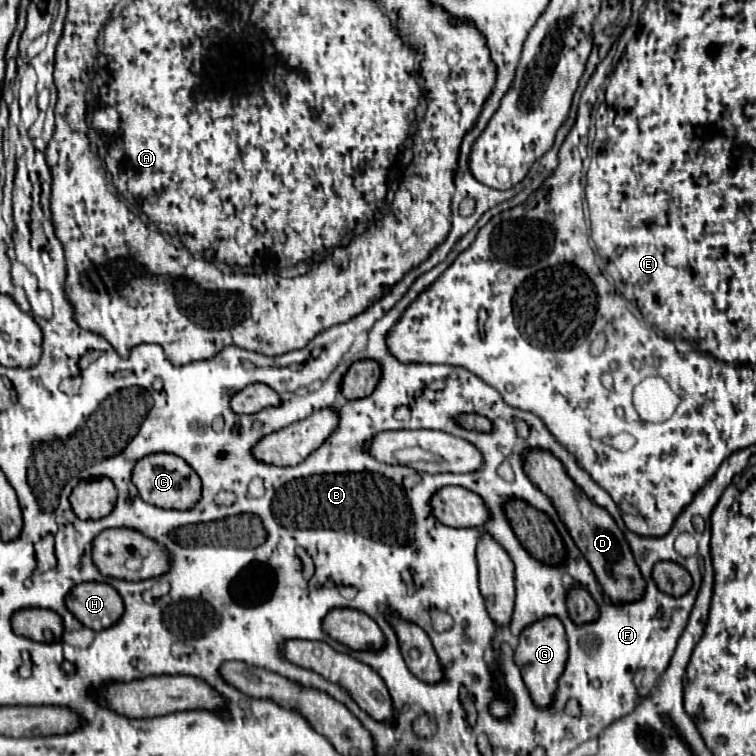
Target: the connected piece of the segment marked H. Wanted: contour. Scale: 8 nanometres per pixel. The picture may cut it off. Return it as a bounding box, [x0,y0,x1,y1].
[65,582,123,632]

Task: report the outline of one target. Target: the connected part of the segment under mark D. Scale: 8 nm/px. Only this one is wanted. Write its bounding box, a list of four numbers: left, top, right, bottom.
[523,448,643,602]

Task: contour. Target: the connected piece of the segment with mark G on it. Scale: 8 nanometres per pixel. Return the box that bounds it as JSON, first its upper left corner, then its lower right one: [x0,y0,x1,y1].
[515,616,567,706]

